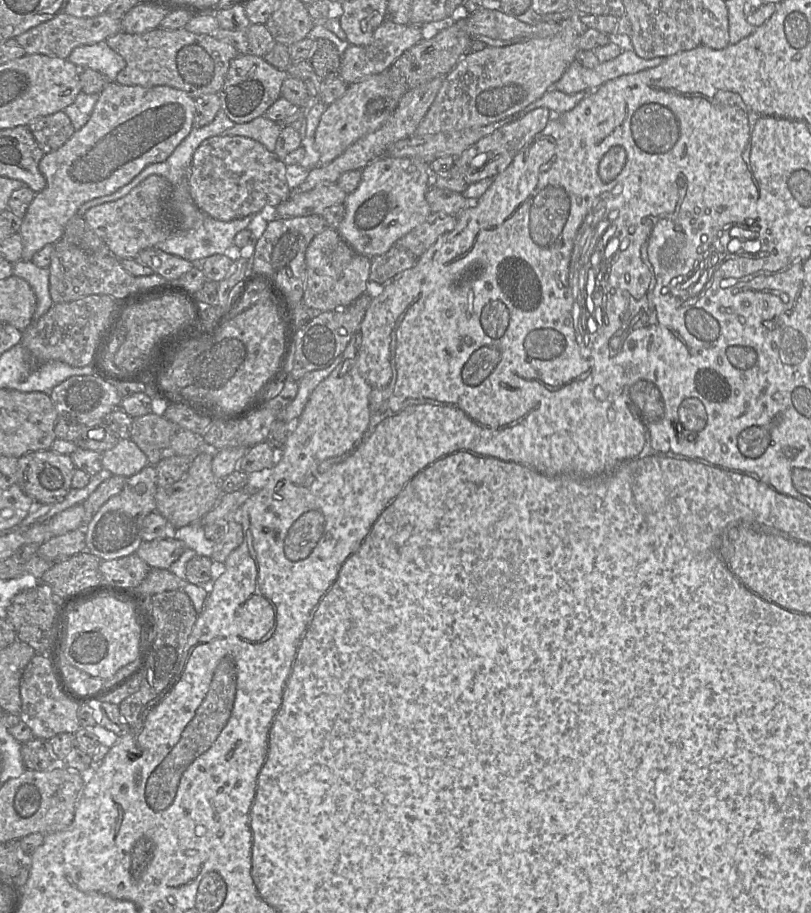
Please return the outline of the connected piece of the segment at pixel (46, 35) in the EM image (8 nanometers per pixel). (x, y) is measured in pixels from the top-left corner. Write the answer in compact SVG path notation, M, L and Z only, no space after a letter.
M104 12L94 17L75 17L60 13L15 37L26 54L42 54L50 57L68 59L70 53L78 46L92 45L105 41L108 37L121 31L122 19L112 17Z

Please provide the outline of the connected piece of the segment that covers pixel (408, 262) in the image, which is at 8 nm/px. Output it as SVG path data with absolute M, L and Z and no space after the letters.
M394 245L385 254L370 258L368 292L372 294L372 299L378 296L376 287L385 285L398 274L412 268L419 259L411 251L398 249Z

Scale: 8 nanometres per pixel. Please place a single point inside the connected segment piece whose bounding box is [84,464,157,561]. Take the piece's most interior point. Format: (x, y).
(114, 531)

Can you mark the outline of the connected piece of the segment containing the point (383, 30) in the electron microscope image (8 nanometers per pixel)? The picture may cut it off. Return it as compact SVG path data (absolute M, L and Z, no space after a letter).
M385 19L375 30L370 44L366 46L350 45L342 55L339 76L348 85L365 77L380 74L387 69L409 48L423 39L423 30L419 25L397 24Z

